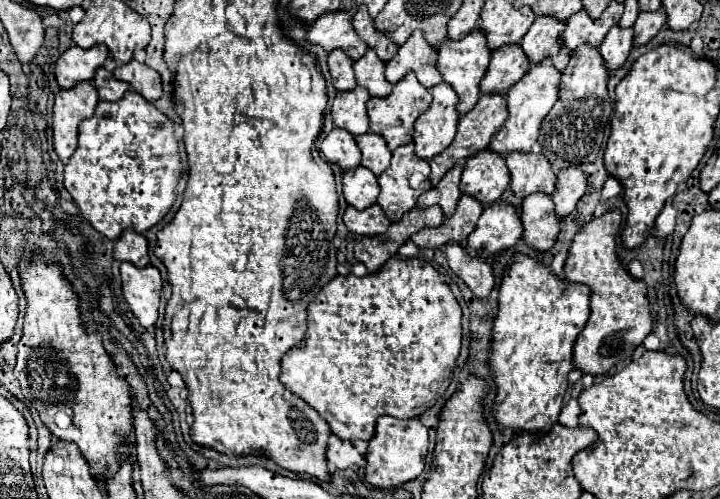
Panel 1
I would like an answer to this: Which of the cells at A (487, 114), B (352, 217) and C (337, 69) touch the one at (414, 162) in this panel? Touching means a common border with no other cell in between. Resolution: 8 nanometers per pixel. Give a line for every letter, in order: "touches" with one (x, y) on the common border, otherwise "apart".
A: touches (429, 173)
B: touches (383, 211)
C: apart

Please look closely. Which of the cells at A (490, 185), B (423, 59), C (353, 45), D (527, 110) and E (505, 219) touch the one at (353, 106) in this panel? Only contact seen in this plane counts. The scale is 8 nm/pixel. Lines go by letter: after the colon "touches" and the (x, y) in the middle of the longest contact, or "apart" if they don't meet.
A: apart
B: apart
C: apart
D: apart
E: apart

